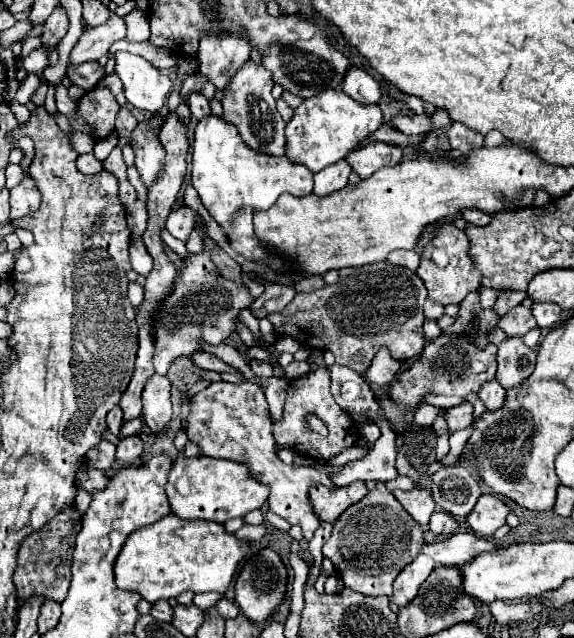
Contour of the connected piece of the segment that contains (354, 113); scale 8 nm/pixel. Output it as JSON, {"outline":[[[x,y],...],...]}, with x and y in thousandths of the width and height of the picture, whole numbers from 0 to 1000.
{"outline":[[[566,139],[552,152],[531,155],[517,171],[510,187],[500,193],[500,246],[514,255],[531,259],[538,268],[552,271],[584,252],[601,249],[632,218],[667,196],[667,177],[660,165],[629,165],[608,149],[580,139]]]}

